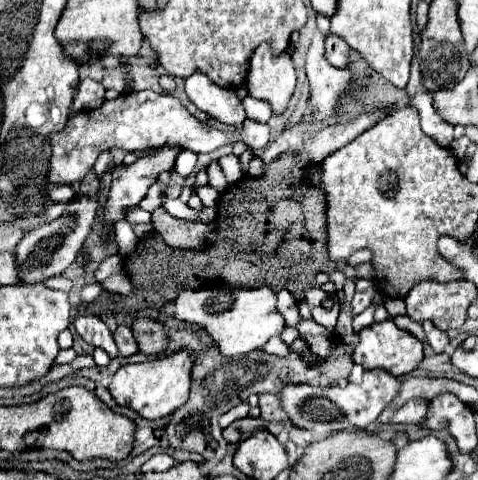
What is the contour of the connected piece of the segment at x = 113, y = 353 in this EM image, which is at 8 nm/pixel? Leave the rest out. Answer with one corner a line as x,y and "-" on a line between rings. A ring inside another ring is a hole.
77,316
75,322
73,322
77,334
87,342
87,344
93,344
93,346
99,346
103,348
111,358
117,358
119,356
119,350
117,350
117,344
109,332
105,322
97,316

